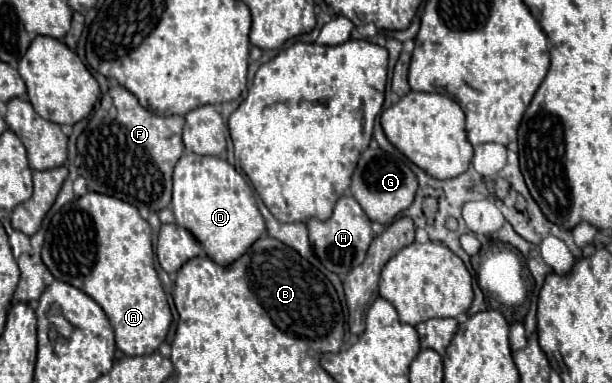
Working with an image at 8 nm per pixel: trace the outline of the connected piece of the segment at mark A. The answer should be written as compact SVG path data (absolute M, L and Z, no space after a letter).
M86 193L64 205L46 231L42 261L50 273L86 295L106 313L124 355L150 355L166 339L172 313L154 269L152 229L136 207L116 197Z

